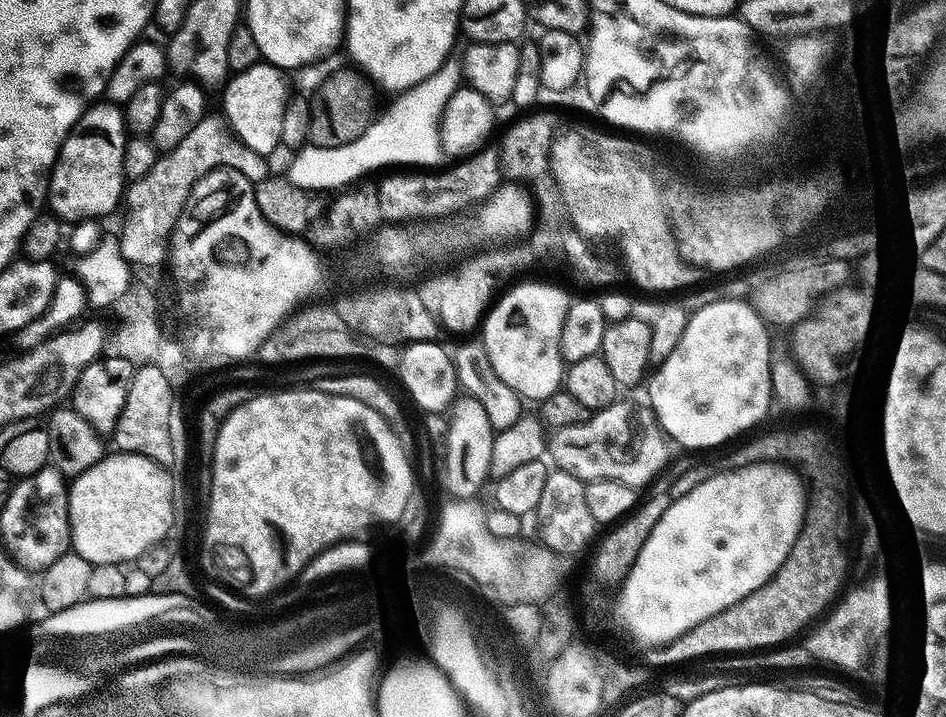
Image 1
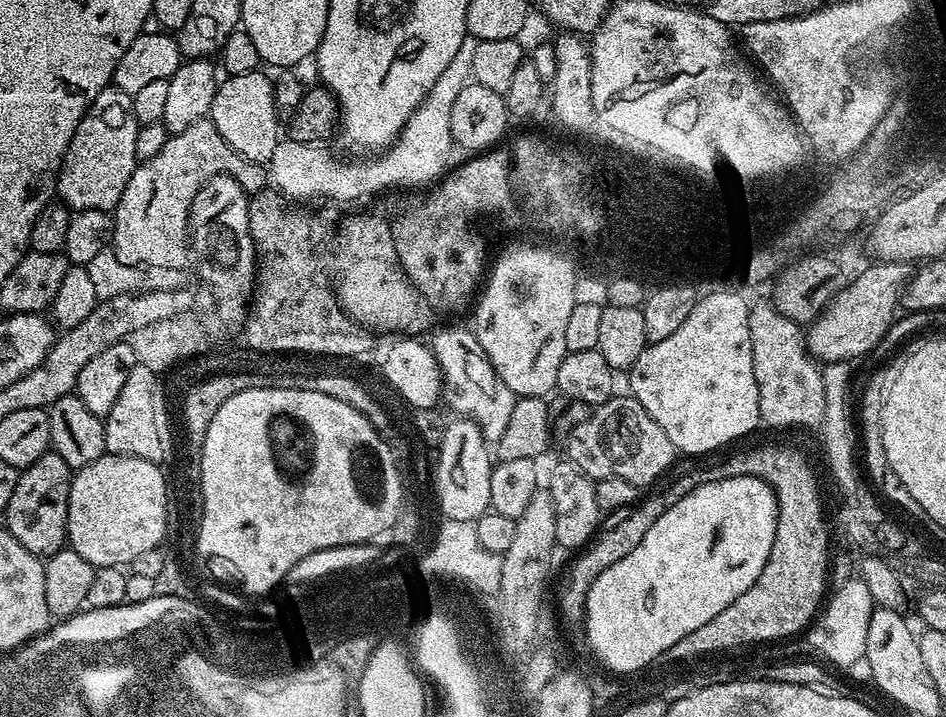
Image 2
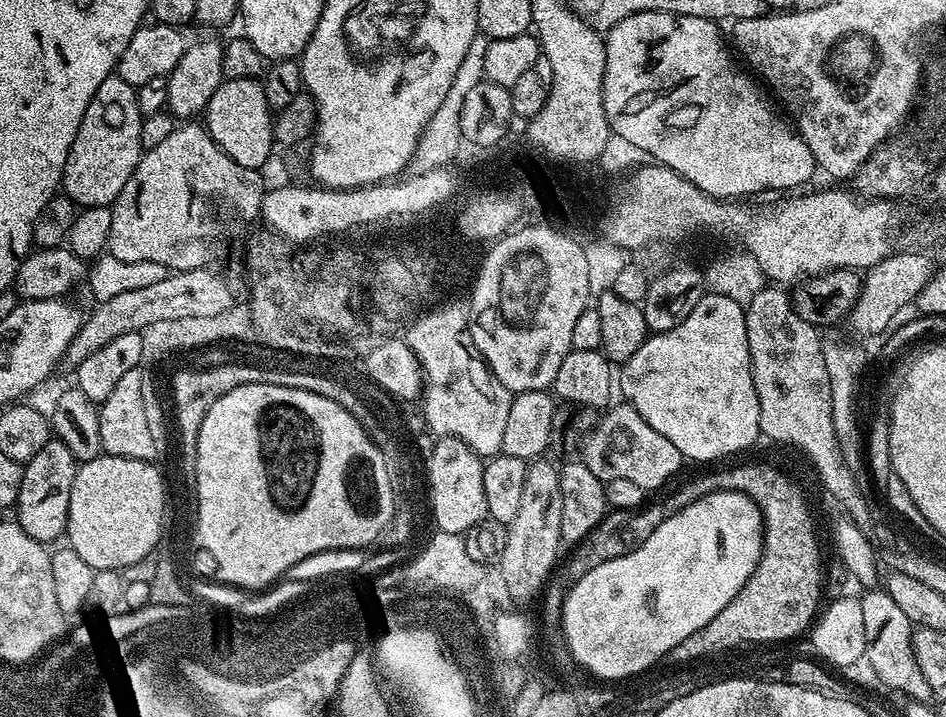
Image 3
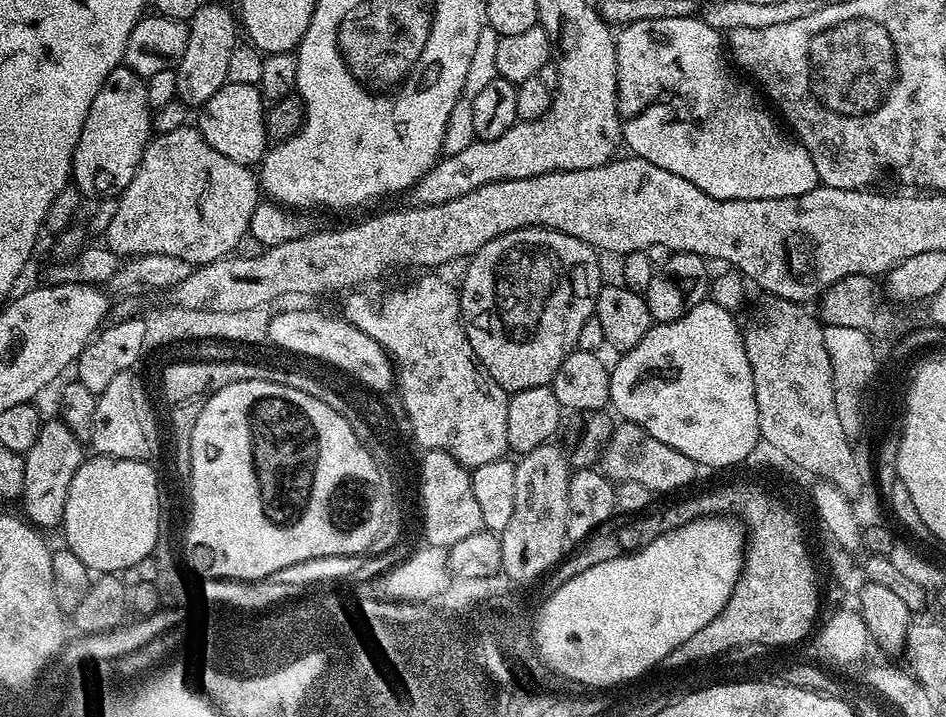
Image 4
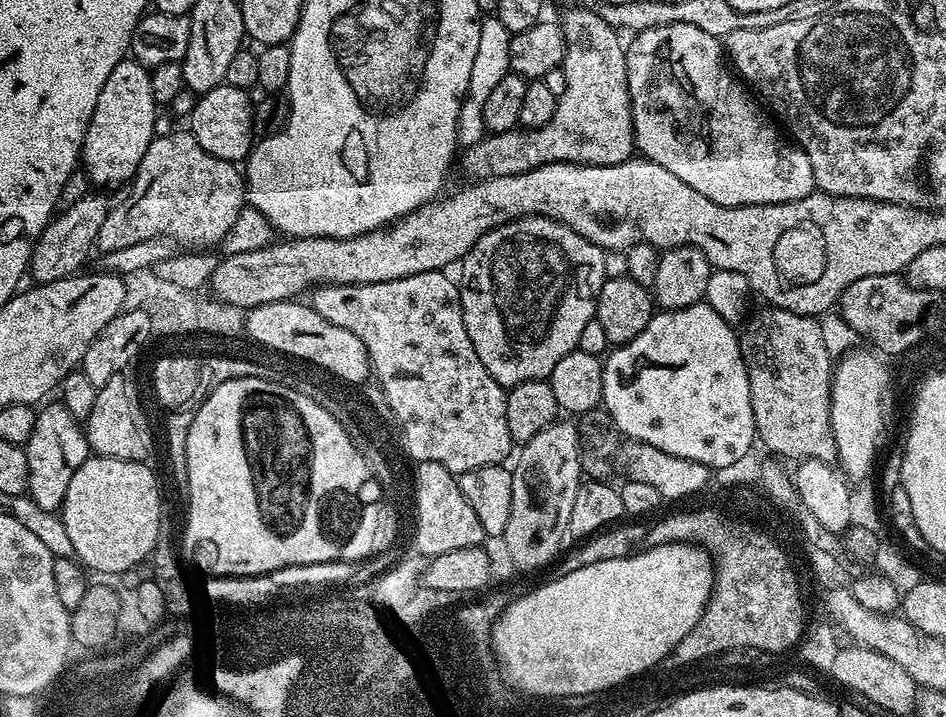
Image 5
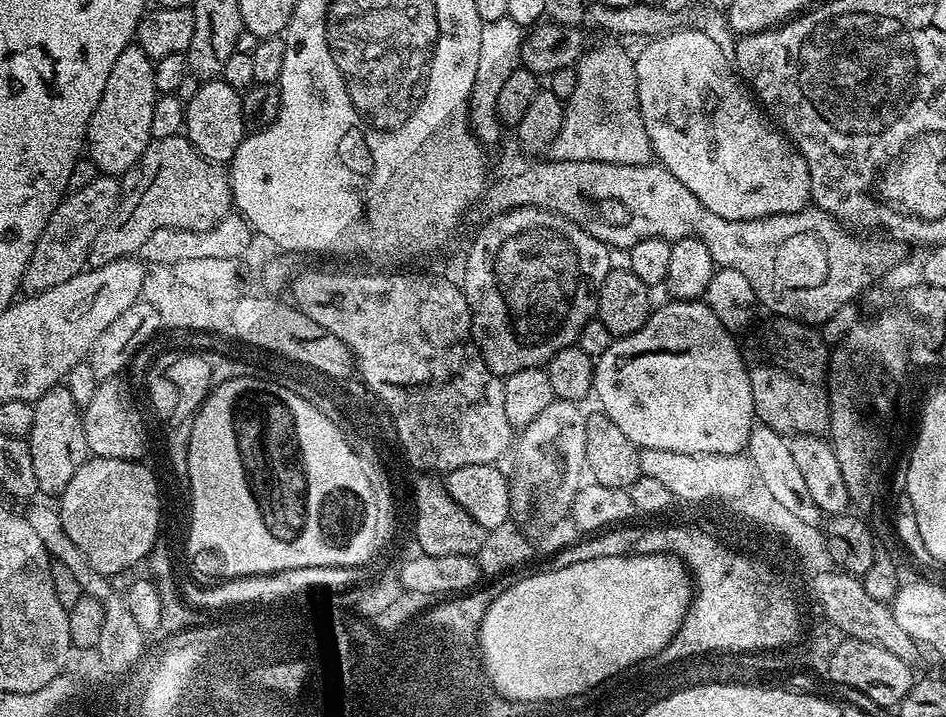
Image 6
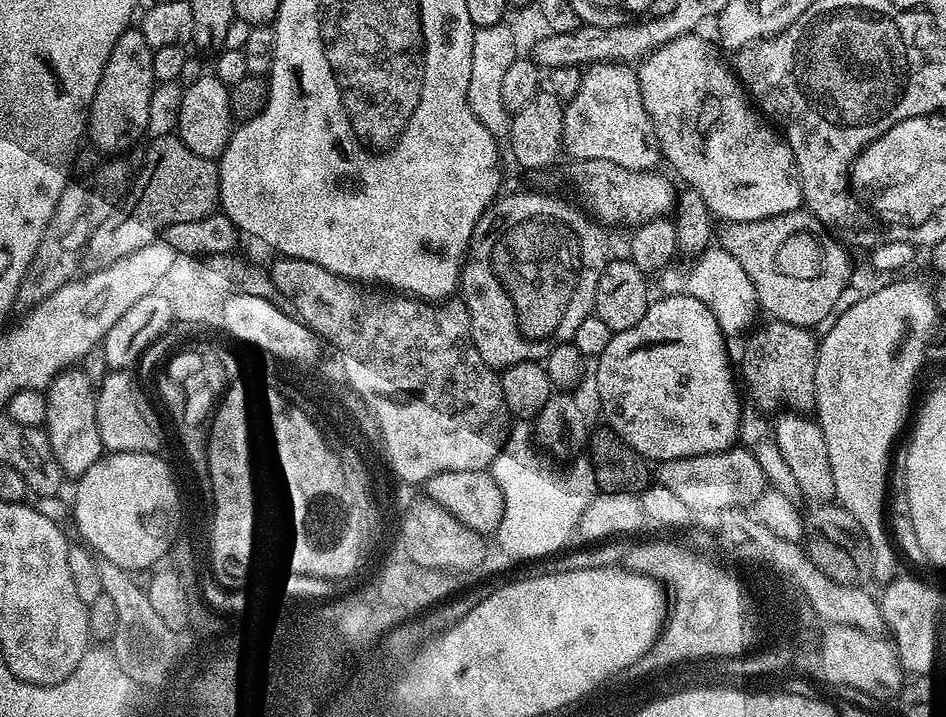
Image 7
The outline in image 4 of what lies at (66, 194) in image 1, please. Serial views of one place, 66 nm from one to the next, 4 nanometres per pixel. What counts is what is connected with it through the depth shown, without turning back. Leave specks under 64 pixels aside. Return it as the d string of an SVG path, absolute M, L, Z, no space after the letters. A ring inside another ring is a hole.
M126 66L106 74L102 90L98 90L94 102L90 102L90 114L86 114L72 159L70 180L81 197L119 197L124 188L130 186L153 135L152 114L153 109L148 107L146 98L146 83L140 75Z

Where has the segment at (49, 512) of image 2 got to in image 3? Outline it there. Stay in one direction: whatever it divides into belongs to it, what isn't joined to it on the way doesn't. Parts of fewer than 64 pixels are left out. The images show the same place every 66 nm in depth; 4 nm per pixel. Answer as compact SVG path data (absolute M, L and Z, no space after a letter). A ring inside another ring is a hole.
M49 438L46 446L42 446L42 450L38 450L38 454L34 454L34 458L30 458L22 468L22 482L18 490L18 498L14 505L15 523L30 536L37 540L38 543L45 546L51 545L51 540L56 540L65 535L68 531L68 507L70 506L70 490L74 486L74 478L76 477L76 469L78 461L71 454L67 446L57 438Z

